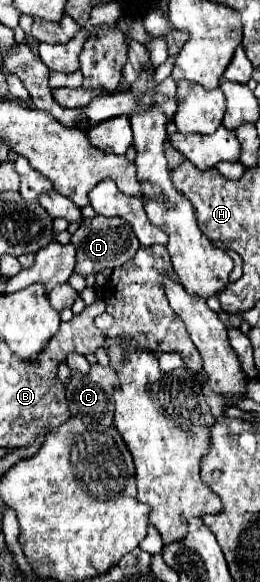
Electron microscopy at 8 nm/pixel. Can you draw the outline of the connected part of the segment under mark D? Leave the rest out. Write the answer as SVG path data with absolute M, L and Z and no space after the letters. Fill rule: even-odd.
M96 215L92 219L84 219L80 229L72 233L72 241L76 247L76 267L74 273L86 277L86 275L96 275L102 269L114 269L116 265L122 265L124 261L132 259L136 249L140 247L132 227L120 219L120 217L104 217Z

